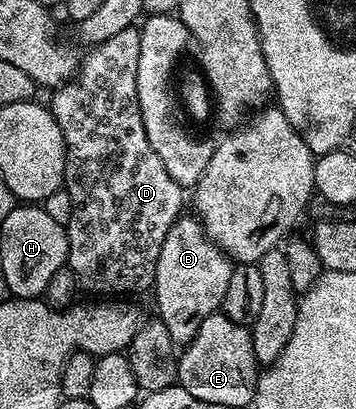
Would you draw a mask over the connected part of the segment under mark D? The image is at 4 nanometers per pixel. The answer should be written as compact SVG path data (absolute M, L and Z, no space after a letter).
M131 27L118 34L112 35L104 43L93 46L89 50L90 54L83 56L80 61L80 68L69 81L58 86L53 90L51 101L48 101L48 108L51 115L60 123L60 131L64 135L66 144L66 179L64 182L65 191L71 196L72 215L71 221L66 225L66 234L70 244L70 255L68 258L68 268L74 272L77 284L86 289L91 289L94 295L130 295L126 293L138 293L141 289L149 290L154 284L156 275L156 263L160 259L160 247L164 247L164 239L168 239L168 231L178 220L182 209L183 186L168 175L164 163L160 163L160 155L152 151L148 143L148 135L144 135L144 119L140 119L140 103L136 95L136 67L140 59L140 35L138 29Z

